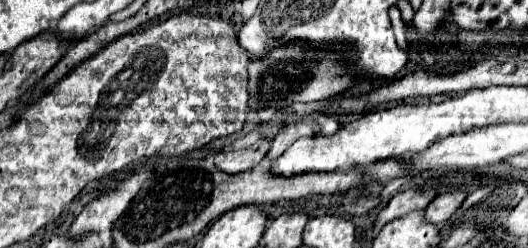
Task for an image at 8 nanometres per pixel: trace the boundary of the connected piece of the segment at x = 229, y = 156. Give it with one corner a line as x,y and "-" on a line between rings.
261,138
257,142
253,142
249,148
241,148
241,150
225,150
221,154
215,156
215,166
227,174
237,174
237,172
245,172
255,168
263,156
269,152
273,140

